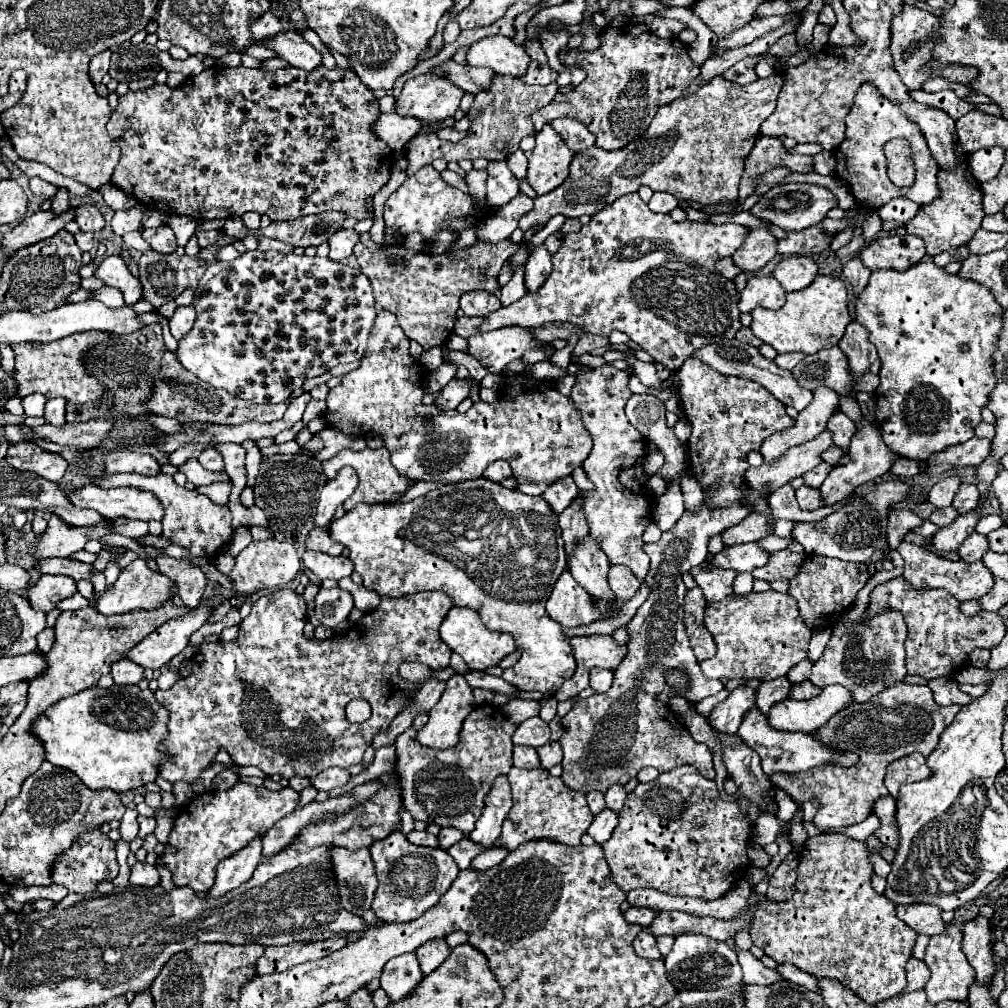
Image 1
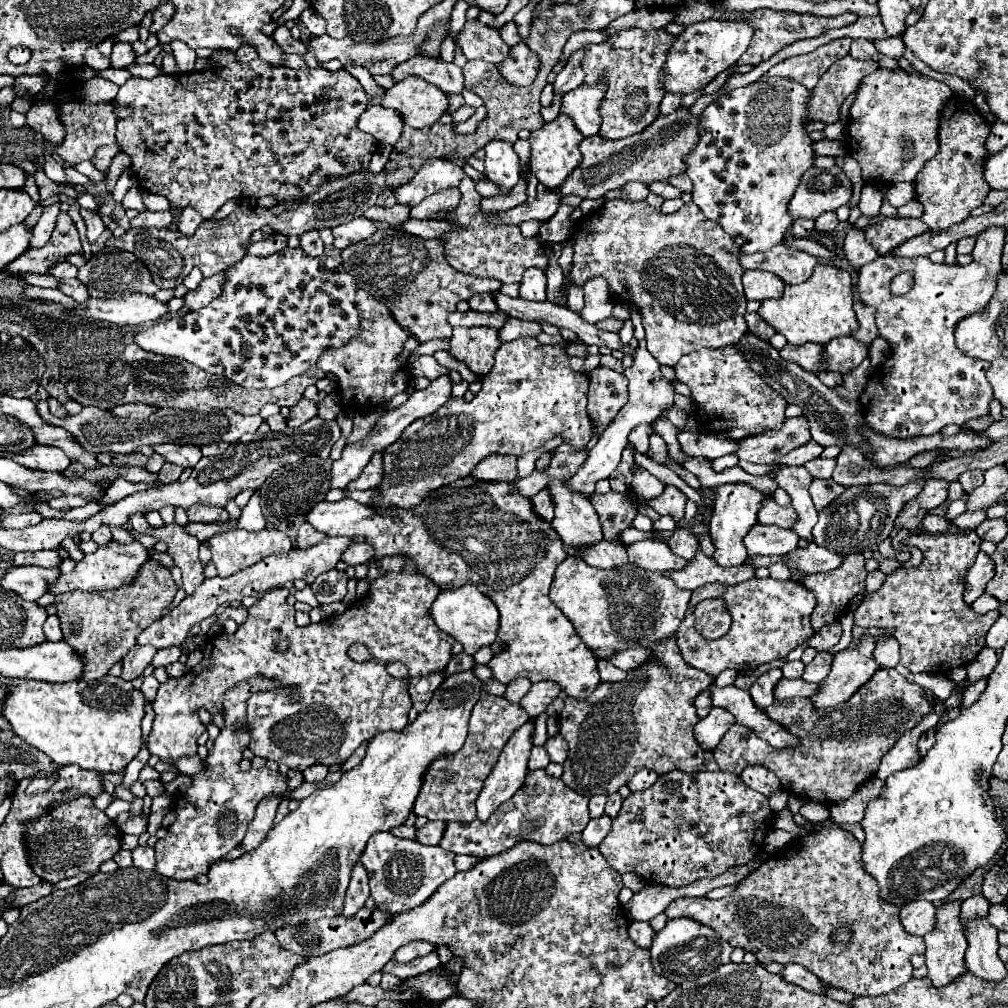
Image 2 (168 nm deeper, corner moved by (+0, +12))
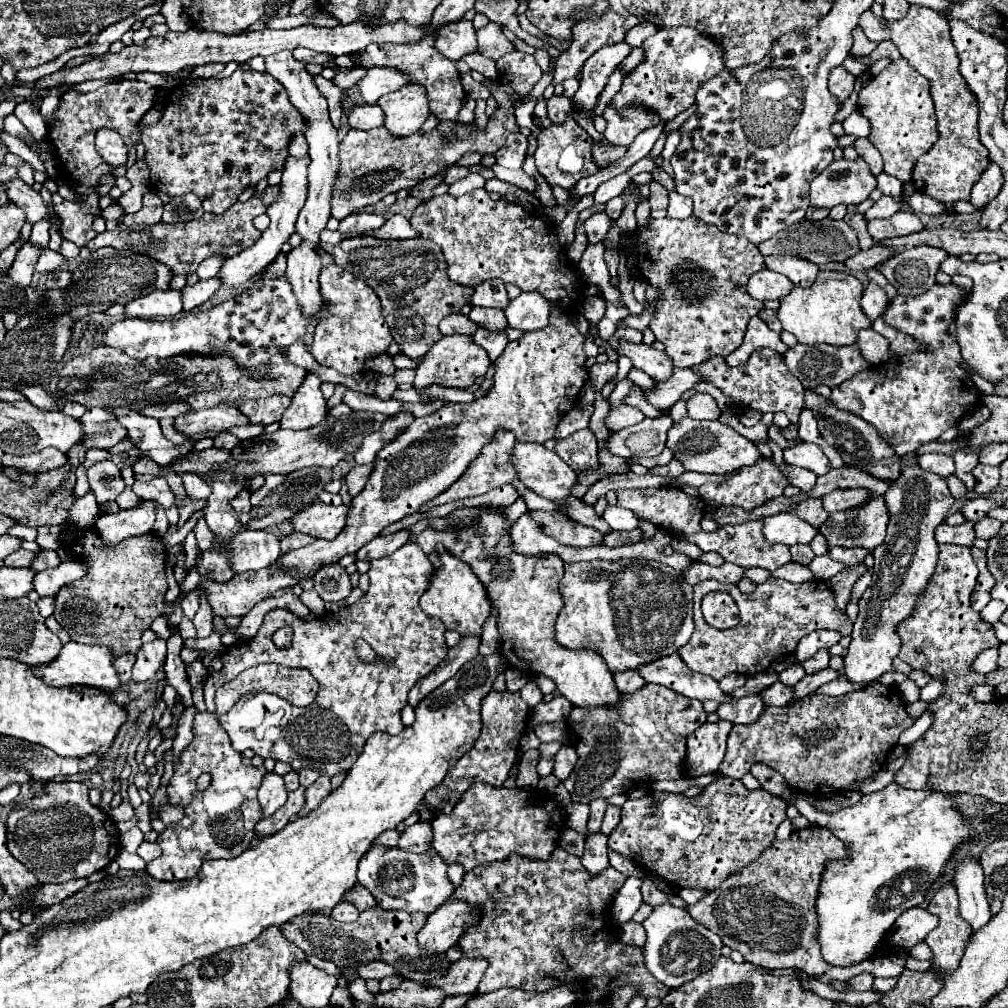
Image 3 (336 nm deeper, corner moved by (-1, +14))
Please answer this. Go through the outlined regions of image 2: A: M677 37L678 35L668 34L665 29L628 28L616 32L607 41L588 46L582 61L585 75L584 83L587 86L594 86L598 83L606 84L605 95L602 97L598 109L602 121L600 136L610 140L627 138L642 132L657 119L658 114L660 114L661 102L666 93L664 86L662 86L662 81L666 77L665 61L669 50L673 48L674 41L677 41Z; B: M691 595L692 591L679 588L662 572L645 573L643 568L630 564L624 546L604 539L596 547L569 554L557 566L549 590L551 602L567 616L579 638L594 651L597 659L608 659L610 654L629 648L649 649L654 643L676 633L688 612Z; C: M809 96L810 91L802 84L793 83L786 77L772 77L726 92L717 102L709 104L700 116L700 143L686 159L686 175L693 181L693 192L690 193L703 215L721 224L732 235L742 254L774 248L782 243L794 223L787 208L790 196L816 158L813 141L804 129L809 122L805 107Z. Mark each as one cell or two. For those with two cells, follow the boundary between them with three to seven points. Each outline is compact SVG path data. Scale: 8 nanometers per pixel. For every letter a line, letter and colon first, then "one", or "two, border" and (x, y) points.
A: one
B: two, border (579, 554), (587, 563), (595, 567), (610, 568), (628, 563)
C: one

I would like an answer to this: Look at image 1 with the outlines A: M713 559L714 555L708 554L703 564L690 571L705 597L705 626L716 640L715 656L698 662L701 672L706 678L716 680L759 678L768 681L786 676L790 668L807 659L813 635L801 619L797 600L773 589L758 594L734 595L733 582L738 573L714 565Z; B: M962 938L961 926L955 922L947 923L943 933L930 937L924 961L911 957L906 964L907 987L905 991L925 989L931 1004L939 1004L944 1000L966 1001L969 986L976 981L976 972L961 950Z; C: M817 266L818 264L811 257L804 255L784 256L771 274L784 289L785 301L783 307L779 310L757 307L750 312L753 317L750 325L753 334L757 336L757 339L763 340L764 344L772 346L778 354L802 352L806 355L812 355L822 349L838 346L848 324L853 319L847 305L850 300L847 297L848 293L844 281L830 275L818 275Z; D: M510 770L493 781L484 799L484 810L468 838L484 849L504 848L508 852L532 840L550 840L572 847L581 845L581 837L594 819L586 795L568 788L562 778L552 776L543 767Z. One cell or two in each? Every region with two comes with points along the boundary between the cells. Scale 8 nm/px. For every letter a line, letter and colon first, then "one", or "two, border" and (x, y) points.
A: two, border (734, 595), (720, 599), (706, 603)
B: two, border (924, 961), (923, 963), (929, 970), (929, 977), (923, 986), (924, 988)
C: two, border (818, 275), (802, 289), (789, 291), (785, 294)
D: two, border (506, 774), (512, 803), (492, 846)

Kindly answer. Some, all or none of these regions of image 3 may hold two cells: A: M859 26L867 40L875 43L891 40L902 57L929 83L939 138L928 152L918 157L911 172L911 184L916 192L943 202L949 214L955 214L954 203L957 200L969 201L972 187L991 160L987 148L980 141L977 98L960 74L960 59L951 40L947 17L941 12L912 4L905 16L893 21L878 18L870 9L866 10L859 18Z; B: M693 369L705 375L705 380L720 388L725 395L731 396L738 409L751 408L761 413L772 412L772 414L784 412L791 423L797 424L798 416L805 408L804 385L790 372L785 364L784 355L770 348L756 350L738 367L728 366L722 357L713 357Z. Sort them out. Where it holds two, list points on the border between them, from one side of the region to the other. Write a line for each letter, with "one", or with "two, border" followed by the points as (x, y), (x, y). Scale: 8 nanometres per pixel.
A: one
B: one

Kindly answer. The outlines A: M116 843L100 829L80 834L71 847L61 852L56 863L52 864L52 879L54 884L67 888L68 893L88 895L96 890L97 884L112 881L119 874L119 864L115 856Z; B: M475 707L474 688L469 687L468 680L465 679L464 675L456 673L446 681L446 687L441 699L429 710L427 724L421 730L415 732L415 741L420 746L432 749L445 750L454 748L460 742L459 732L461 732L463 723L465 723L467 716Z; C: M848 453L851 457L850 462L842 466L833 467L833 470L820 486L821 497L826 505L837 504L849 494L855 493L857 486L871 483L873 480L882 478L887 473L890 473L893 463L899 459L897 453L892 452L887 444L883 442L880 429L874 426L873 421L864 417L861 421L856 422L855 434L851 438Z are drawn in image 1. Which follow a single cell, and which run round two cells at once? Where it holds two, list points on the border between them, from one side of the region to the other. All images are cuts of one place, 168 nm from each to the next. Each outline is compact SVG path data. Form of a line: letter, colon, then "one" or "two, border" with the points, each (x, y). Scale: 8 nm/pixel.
A: one
B: one
C: one

